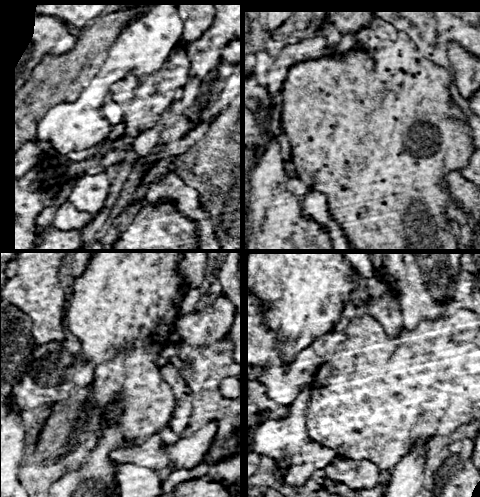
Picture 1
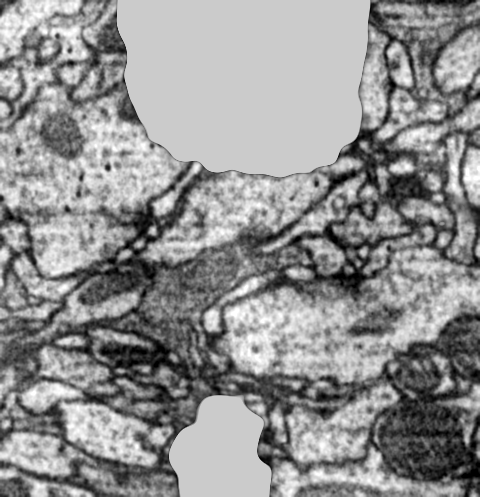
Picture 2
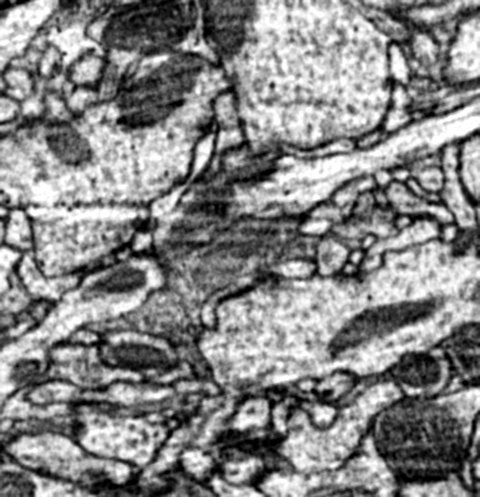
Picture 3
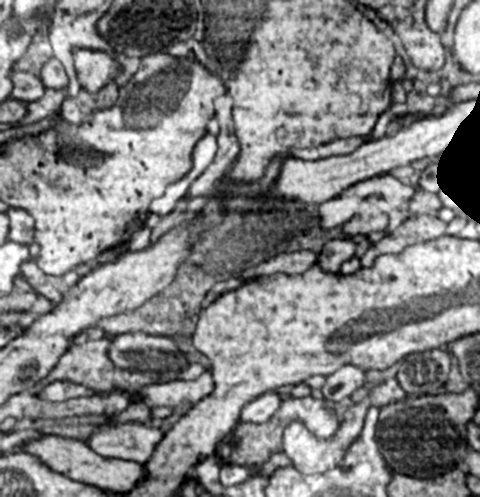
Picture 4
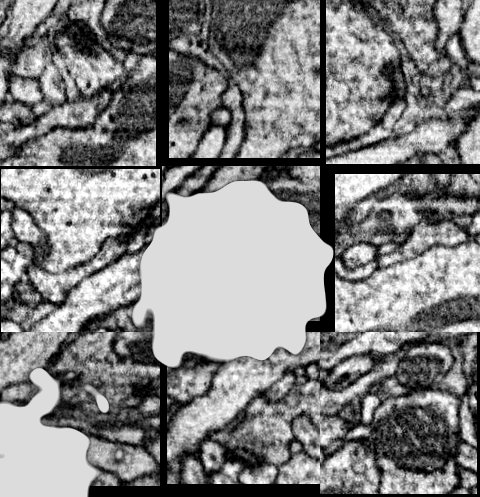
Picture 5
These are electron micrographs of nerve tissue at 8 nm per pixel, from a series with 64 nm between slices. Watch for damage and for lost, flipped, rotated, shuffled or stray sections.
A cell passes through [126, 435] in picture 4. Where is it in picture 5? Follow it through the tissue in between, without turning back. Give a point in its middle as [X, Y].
[133, 436]

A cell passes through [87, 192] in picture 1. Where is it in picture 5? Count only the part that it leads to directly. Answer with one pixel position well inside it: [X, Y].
[279, 391]

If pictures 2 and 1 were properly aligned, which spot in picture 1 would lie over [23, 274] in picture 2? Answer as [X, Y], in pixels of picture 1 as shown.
[304, 50]

